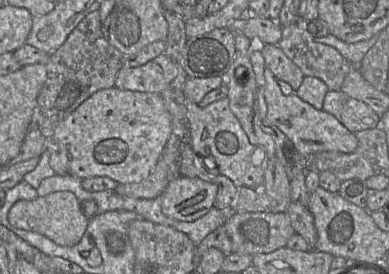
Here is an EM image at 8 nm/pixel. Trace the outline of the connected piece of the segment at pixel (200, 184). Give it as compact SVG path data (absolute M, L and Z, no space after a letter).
M176 176L160 196L162 212L177 221L195 221L214 207L217 192L216 184L199 178Z

